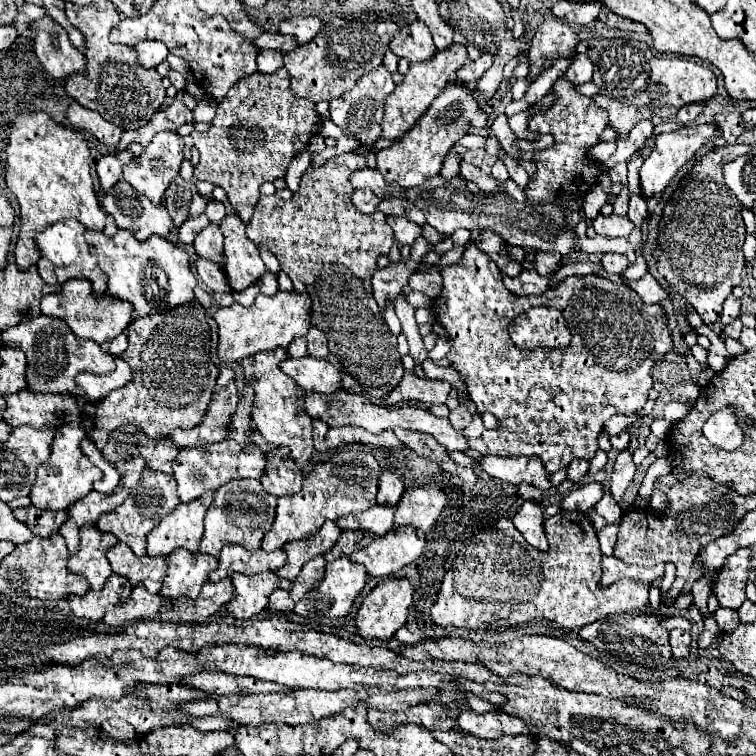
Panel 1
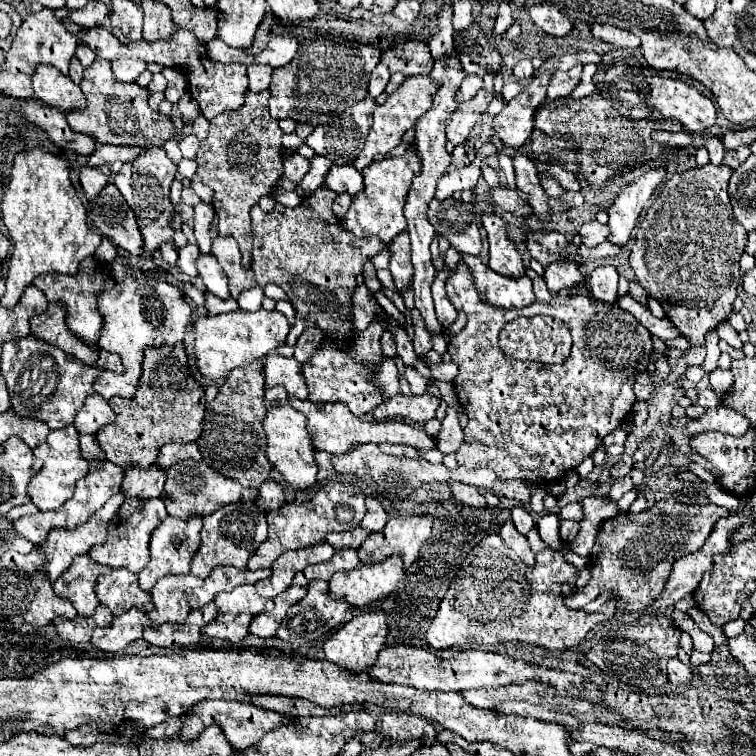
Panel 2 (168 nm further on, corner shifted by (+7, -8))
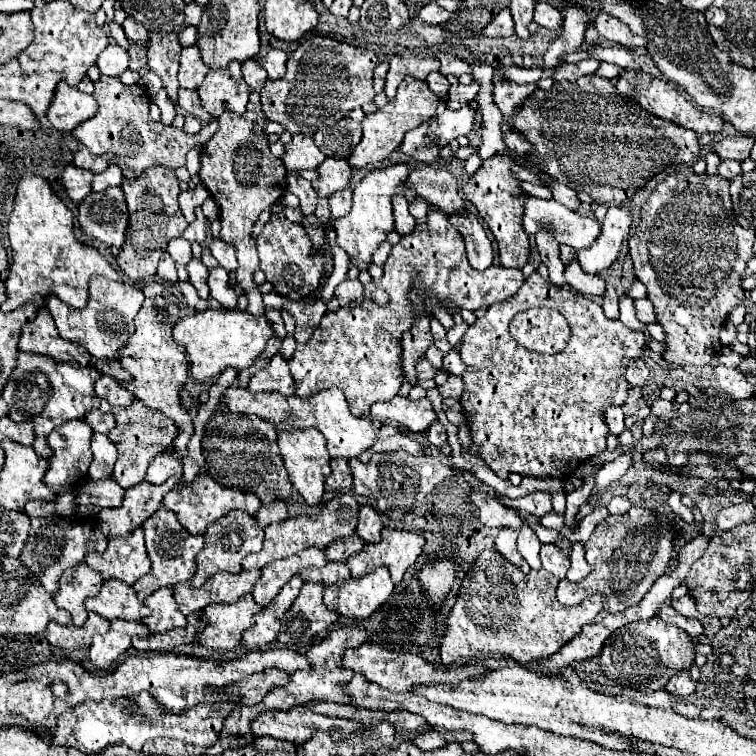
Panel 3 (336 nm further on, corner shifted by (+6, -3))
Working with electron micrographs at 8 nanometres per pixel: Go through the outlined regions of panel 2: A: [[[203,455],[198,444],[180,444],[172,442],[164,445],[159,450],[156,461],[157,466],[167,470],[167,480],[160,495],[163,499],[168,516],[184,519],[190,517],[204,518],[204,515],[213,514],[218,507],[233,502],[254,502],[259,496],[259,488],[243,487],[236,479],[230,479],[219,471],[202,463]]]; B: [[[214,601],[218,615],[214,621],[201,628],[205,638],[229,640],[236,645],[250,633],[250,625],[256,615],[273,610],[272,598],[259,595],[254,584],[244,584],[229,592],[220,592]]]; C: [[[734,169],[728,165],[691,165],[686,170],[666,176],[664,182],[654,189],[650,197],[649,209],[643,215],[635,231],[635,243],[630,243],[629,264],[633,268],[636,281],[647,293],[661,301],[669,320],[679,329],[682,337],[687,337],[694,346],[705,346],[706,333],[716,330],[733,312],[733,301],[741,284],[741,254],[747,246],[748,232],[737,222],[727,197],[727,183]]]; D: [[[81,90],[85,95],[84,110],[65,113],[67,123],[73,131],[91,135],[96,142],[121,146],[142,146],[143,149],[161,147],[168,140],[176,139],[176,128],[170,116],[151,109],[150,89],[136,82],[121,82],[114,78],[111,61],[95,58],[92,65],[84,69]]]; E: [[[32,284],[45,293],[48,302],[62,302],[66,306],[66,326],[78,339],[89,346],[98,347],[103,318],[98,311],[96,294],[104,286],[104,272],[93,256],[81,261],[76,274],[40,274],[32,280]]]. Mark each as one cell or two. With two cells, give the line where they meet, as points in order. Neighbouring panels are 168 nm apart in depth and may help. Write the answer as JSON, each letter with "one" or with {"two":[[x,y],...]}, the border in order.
{"A":{"two":[[201,463],[188,459],[175,462],[167,470]]},"B":"one","C":"one","D":"one","E":"one"}

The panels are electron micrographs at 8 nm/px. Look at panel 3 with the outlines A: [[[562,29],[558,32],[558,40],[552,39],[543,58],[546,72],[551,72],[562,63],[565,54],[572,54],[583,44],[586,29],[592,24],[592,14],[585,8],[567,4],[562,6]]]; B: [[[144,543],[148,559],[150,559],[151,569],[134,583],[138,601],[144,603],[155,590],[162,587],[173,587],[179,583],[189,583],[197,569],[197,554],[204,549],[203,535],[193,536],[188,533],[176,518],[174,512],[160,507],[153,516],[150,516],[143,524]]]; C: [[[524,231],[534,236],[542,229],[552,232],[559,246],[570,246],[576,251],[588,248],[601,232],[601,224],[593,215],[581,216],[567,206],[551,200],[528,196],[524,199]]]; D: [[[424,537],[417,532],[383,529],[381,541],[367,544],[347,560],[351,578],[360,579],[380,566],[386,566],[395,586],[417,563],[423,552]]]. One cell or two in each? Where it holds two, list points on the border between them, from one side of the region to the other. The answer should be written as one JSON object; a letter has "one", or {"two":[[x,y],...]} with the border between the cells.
{"A":"one","B":"one","C":"one","D":"one"}

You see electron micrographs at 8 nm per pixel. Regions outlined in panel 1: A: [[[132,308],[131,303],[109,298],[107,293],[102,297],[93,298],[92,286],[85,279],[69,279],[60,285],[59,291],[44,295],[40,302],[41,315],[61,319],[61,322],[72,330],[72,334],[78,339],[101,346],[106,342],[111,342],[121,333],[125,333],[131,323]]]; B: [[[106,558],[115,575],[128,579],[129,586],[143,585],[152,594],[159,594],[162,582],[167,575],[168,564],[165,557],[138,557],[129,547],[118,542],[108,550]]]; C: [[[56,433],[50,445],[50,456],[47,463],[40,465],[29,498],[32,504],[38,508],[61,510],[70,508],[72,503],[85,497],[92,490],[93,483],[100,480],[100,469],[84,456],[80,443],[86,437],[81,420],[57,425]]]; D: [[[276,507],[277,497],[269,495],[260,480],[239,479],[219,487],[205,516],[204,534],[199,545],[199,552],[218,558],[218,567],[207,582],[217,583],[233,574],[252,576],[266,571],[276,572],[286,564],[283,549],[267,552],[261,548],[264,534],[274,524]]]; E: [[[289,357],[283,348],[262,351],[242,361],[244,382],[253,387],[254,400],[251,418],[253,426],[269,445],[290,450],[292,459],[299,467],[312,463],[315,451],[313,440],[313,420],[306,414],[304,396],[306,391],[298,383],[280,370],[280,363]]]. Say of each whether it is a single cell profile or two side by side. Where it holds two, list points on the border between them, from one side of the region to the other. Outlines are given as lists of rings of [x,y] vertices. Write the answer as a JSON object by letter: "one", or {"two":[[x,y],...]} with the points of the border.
{"A":"one","B":"one","C":"one","D":{"two":[[261,548],[250,551],[242,546],[229,544],[222,549],[217,557]]},"E":"one"}

